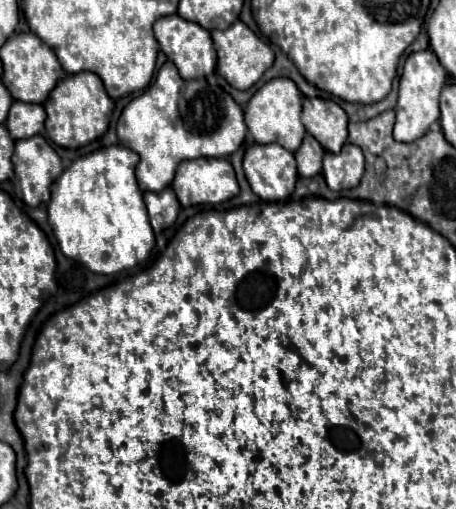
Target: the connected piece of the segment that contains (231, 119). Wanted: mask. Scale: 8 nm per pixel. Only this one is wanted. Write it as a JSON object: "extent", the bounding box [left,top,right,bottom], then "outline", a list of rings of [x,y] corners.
{"extent":[117,61,245,191],"outline":[[[167,61],[155,81],[123,109],[117,123],[121,145],[133,149],[141,157],[137,165],[141,191],[161,191],[169,187],[181,161],[229,157],[241,147],[245,133],[243,111],[229,93],[209,85],[207,79],[181,79],[171,61]]]}

